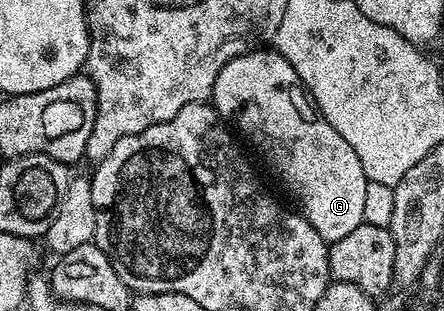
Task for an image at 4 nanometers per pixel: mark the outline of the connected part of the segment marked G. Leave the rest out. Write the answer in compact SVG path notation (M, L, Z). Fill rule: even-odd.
M274 49L247 51L245 55L234 57L225 65L222 73L218 73L218 81L214 81L210 102L221 119L231 124L237 132L240 130L260 150L260 155L268 162L269 169L284 182L285 189L296 198L295 206L300 214L306 221L310 221L310 225L314 225L314 229L318 229L320 236L329 245L354 233L358 225L365 223L364 200L369 181L366 173L362 173L362 161L358 161L354 149L346 145L346 140L338 134L338 129L334 129L334 125L330 125L321 117L308 90L302 85L294 65L290 65L286 57L282 57Z

